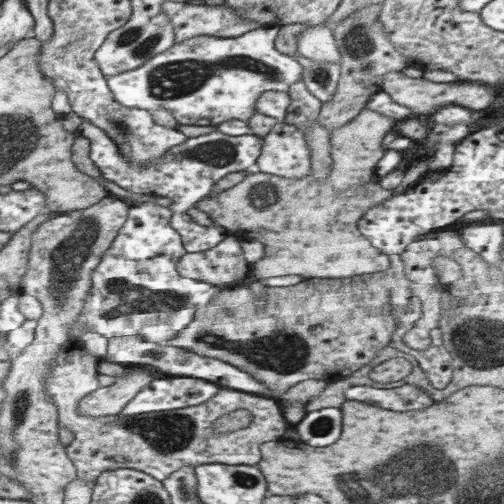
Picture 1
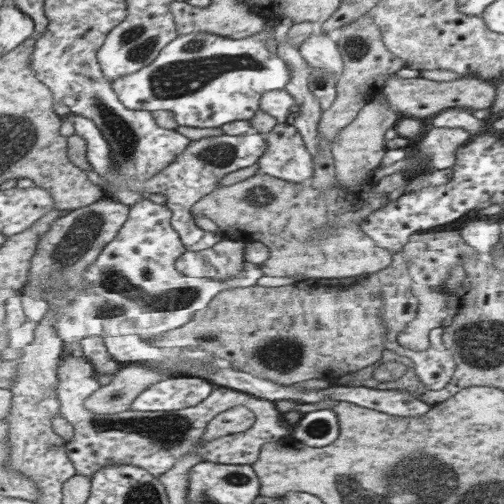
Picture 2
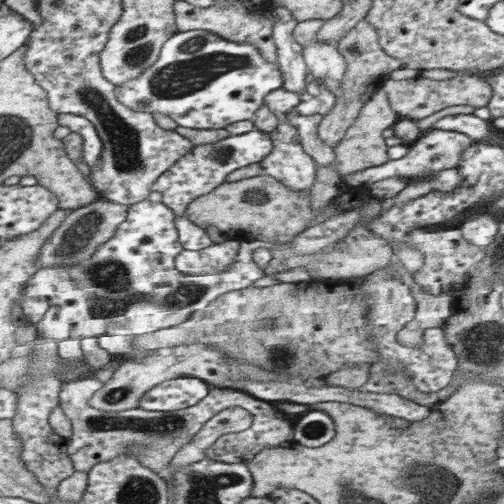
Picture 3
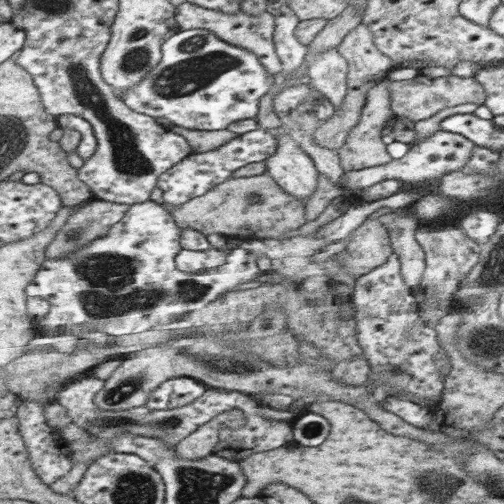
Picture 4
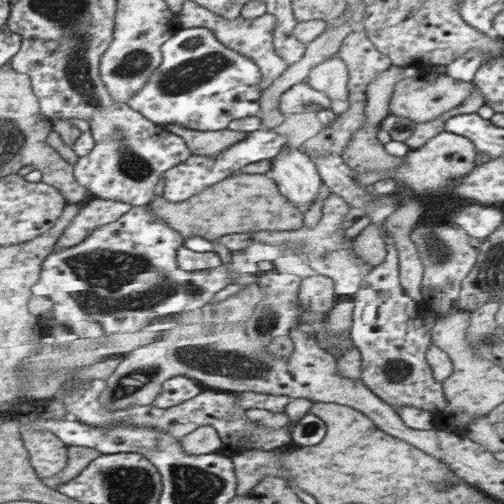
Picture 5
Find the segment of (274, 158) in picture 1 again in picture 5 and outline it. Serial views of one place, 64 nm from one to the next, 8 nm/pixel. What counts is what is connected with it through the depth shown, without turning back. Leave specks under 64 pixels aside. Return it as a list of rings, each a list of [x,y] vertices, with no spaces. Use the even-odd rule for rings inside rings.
[[[283,148],[265,176],[275,180],[277,190],[301,212],[311,208],[323,188],[313,162],[295,148]]]

